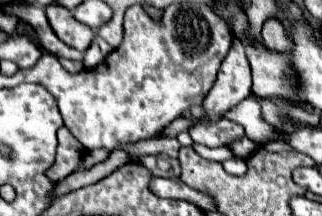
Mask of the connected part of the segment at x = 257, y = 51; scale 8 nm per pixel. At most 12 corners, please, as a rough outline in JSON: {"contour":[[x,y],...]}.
{"contour":[[245,44],[253,94],[297,102],[289,56]]}

